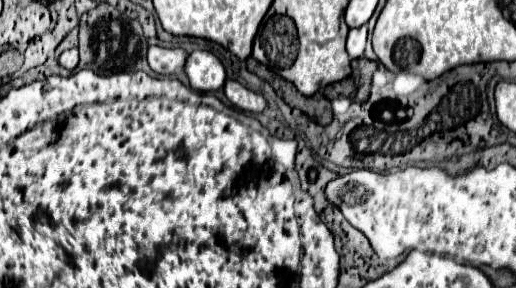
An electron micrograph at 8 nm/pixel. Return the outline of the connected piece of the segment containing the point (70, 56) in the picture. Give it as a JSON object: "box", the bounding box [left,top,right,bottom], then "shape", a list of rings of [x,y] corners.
{"box":[58,48,78,70],"shape":[[[70,48],[70,50],[64,50],[58,58],[60,66],[68,68],[68,70],[74,70],[78,66],[78,48]]]}

